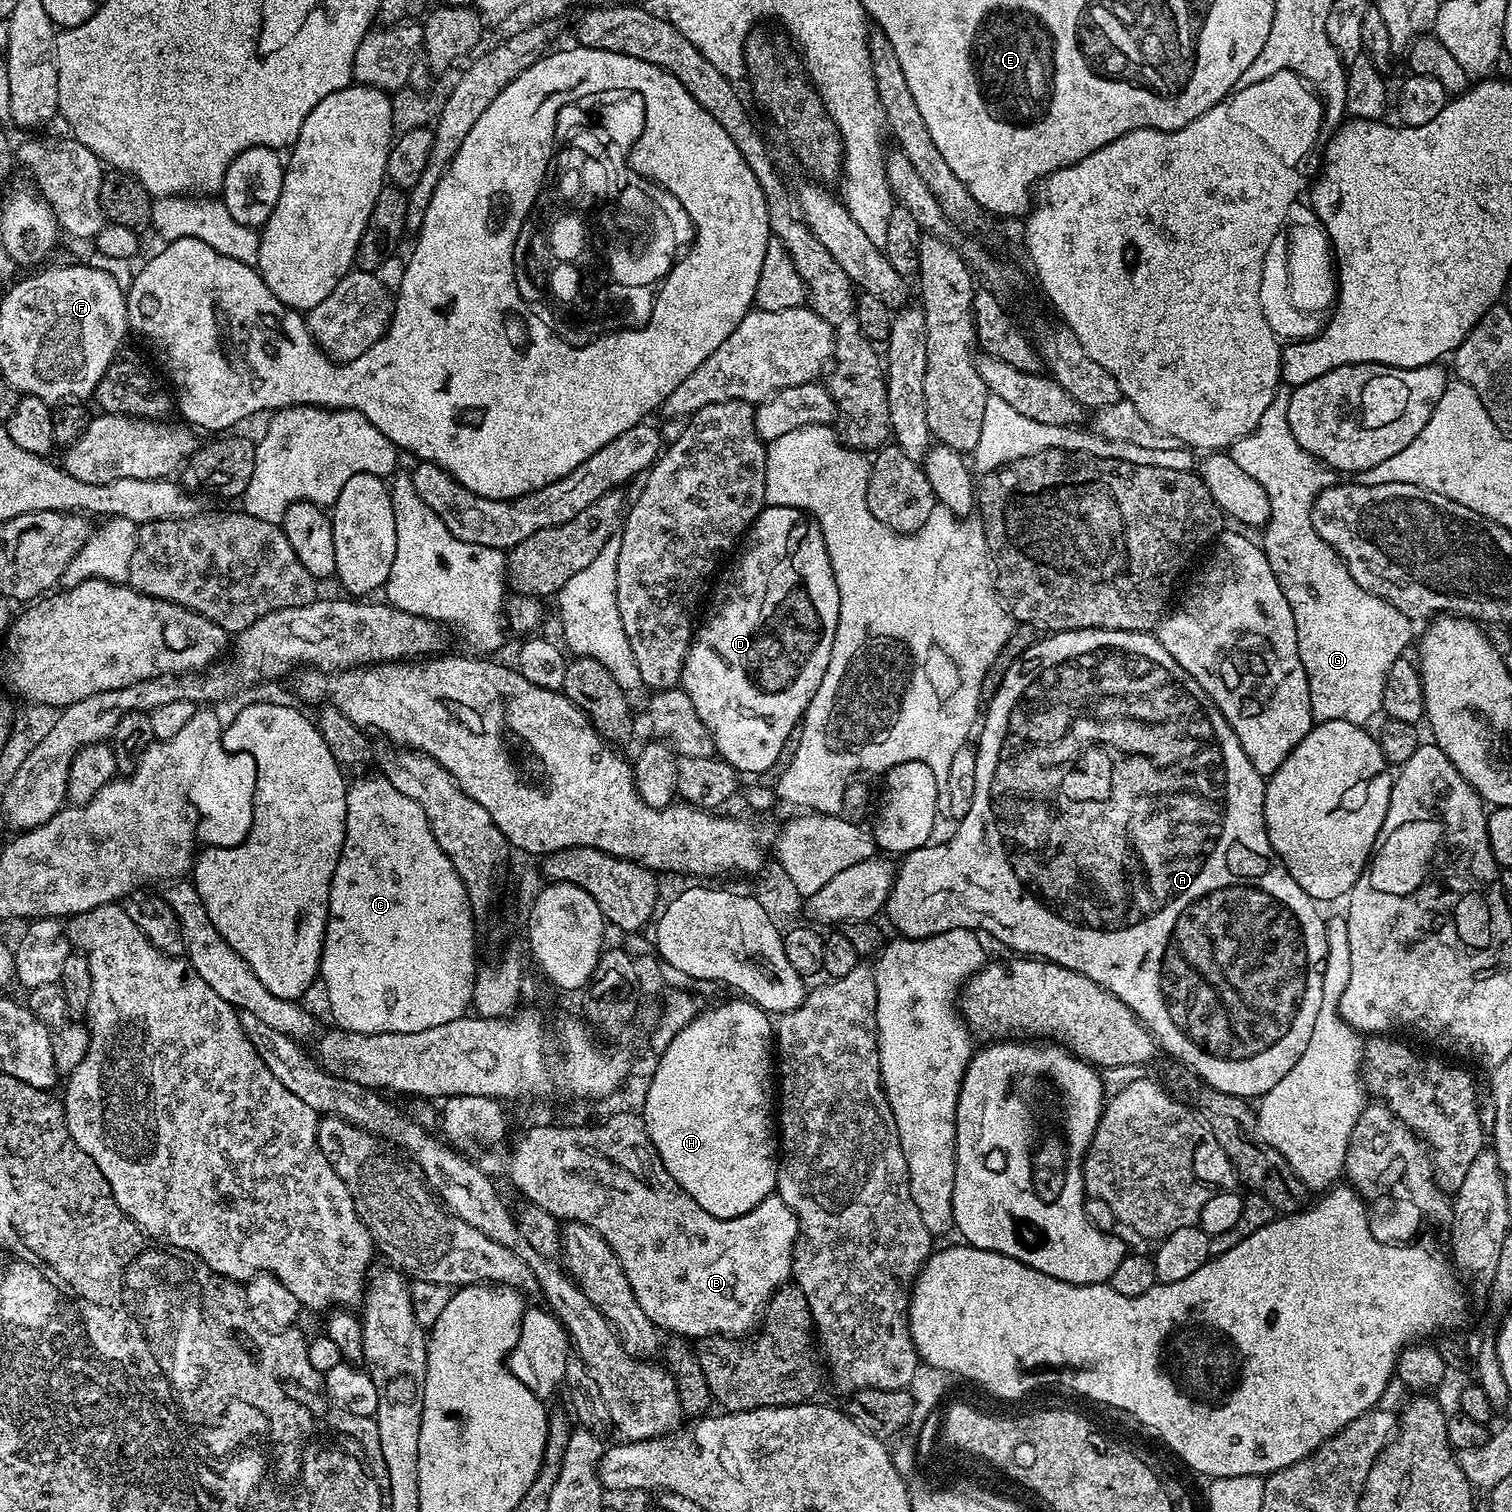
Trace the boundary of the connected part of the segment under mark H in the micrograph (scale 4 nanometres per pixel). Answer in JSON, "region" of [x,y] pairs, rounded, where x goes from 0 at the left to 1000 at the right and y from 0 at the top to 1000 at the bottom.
{"region":[[[484,661],[487,661],[468,665],[461,671],[460,675],[456,675],[452,681],[449,681],[446,684],[440,694],[436,696],[435,701],[437,702],[435,702],[434,707],[431,709],[431,715],[426,722],[426,733],[425,732],[426,744],[431,759],[438,766],[443,779],[446,779],[446,782],[448,782],[448,784],[451,784],[451,787],[454,787],[454,790],[456,790],[456,792],[459,792],[459,795],[462,795],[462,798],[467,800],[467,803],[478,807],[488,806],[499,800],[499,798],[501,798],[501,795],[504,795],[507,791],[511,790],[513,788],[515,774],[515,754],[512,751],[512,677],[509,670],[502,667],[498,661]]]}

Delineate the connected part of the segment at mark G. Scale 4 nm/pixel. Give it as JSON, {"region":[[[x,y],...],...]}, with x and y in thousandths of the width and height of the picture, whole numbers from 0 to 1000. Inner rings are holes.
{"region":[[[845,256],[840,269],[837,269],[837,274],[832,279],[827,287],[817,291],[813,295],[813,300],[835,324],[837,324],[837,329],[840,331],[840,340],[838,347],[835,347],[836,357],[835,362],[840,372],[840,377],[845,382],[845,388],[848,388],[848,393],[851,398],[853,398],[853,406],[856,406],[856,414],[858,419],[858,433],[861,435],[861,440],[864,443],[864,448],[866,454],[866,467],[868,477],[887,476],[894,479],[904,479],[905,476],[909,471],[913,470],[914,456],[917,454],[917,446],[919,446],[919,440],[929,433],[931,425],[935,425],[935,411],[931,409],[927,403],[919,401],[914,396],[901,390],[896,382],[893,382],[893,377],[884,364],[879,361],[869,351],[868,347],[868,333],[870,327],[876,323],[884,319],[885,315],[882,310],[875,308],[870,302],[867,302],[861,295],[858,295],[858,290],[853,284],[852,269],[854,263],[854,257]]]}

